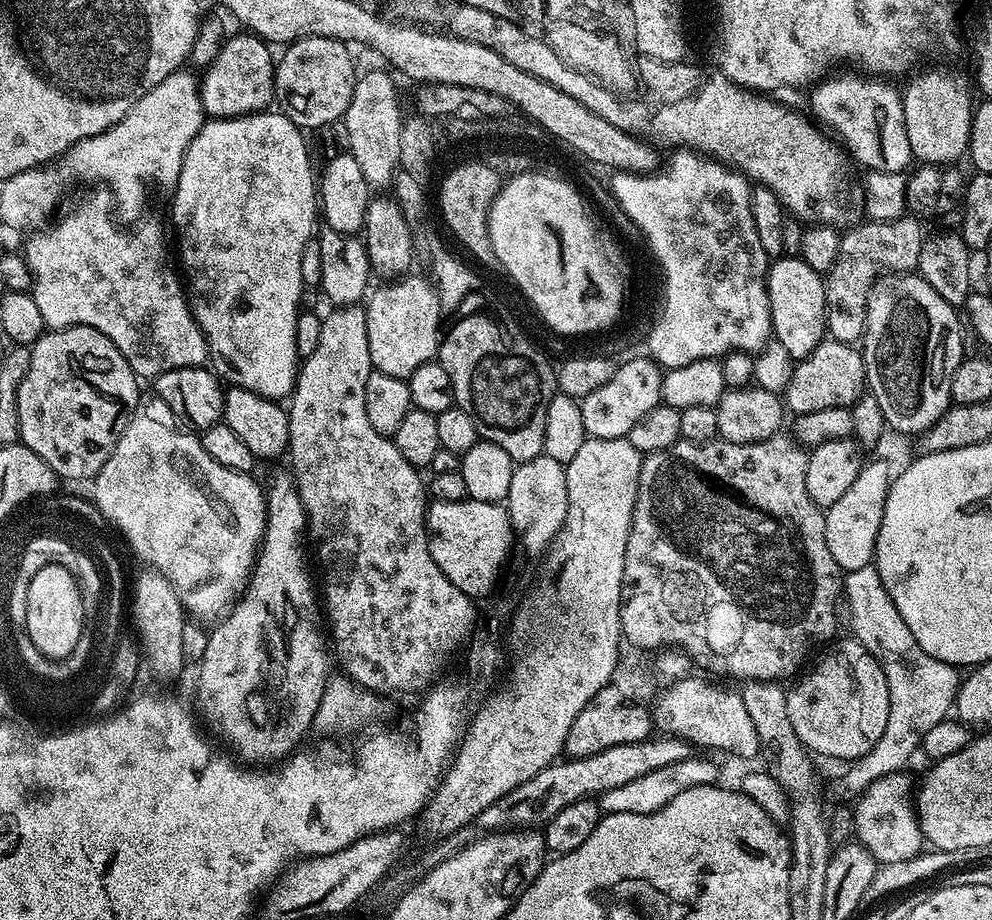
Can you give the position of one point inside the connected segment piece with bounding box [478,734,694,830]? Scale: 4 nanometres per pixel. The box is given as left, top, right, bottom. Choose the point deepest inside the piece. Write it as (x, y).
(537, 801)

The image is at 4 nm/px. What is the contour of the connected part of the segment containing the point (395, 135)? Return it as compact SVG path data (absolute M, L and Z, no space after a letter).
M374 70L364 73L357 79L350 106L344 112L342 125L346 130L348 152L361 167L362 176L369 187L386 185L392 178L392 172L400 163L400 138L403 123L398 108L398 96L393 80L384 72Z

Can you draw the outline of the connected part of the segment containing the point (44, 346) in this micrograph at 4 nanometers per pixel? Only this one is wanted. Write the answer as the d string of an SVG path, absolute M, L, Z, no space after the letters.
M76 324L73 328L45 331L30 347L30 370L26 370L26 378L22 378L22 386L18 386L20 440L27 448L34 450L46 466L56 467L65 481L91 481L110 458L132 411L139 404L141 381L118 346L114 346L106 334L90 326Z

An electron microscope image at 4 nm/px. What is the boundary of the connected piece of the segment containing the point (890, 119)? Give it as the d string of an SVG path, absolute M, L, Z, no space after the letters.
M860 74L855 75L840 76L837 80L828 78L817 83L811 89L811 115L825 129L831 130L839 137L857 165L865 164L865 169L874 172L904 172L907 164L913 163L913 158L906 138L904 101L901 93L897 89L895 92L888 85L891 83L883 79L868 79Z

